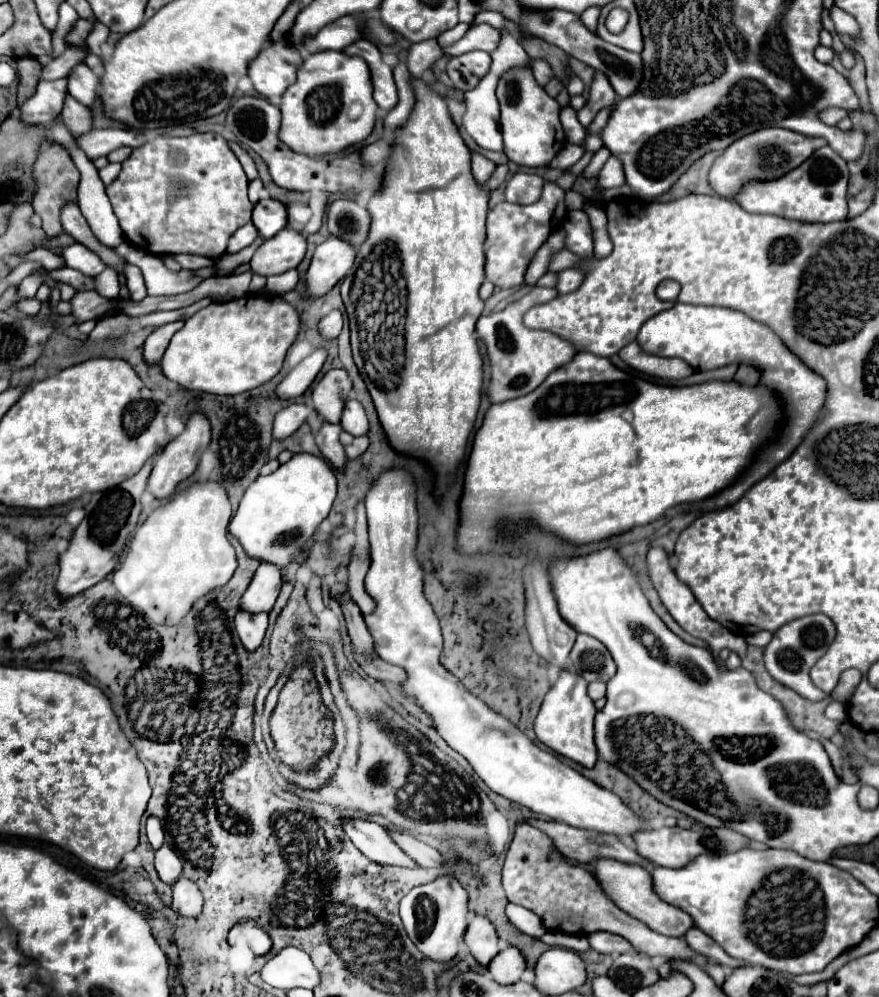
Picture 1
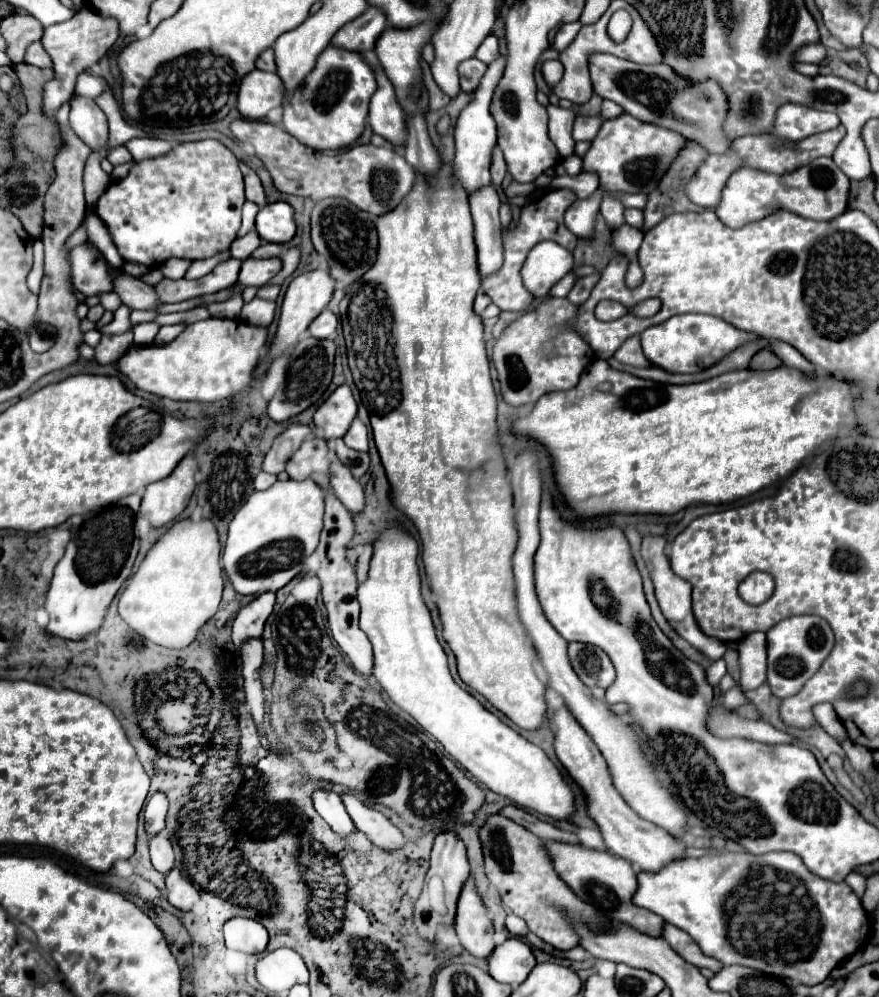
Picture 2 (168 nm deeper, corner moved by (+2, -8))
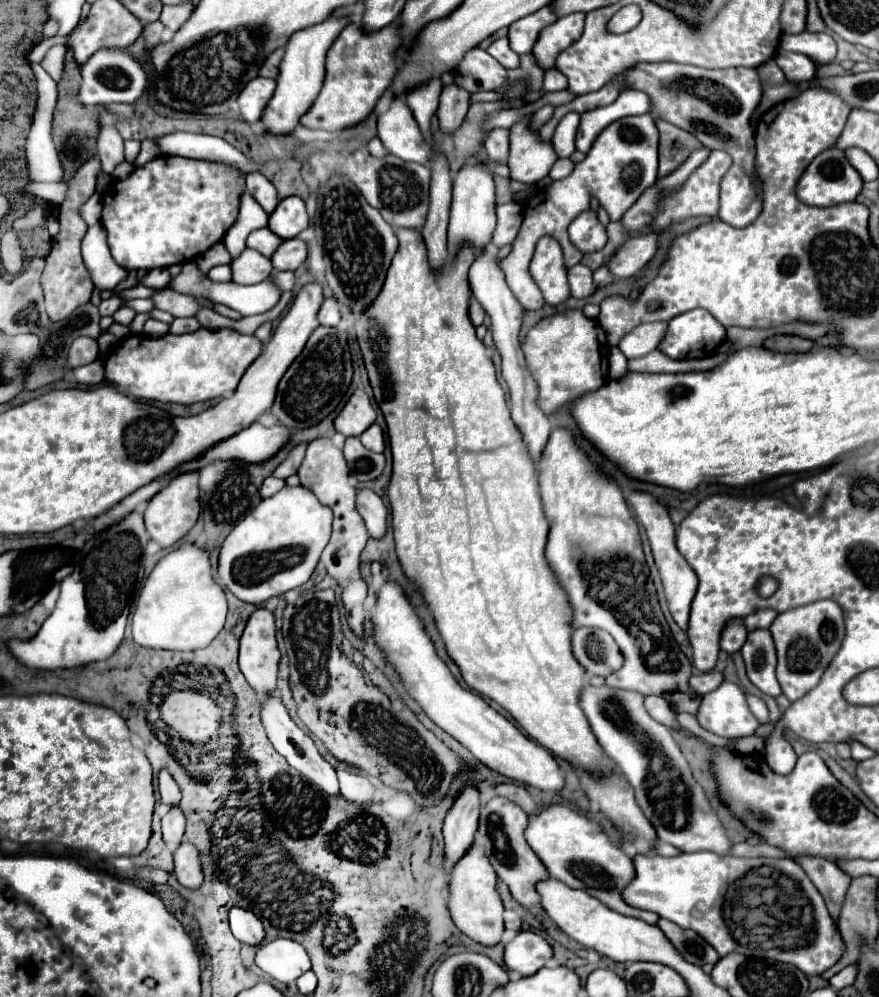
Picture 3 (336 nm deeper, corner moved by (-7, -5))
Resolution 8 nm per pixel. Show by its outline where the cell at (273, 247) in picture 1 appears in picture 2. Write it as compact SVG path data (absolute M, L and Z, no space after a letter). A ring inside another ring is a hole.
M247 258L241 264L237 282L243 286L259 288L259 286L267 284L279 270L281 270L281 258L267 258L267 260Z

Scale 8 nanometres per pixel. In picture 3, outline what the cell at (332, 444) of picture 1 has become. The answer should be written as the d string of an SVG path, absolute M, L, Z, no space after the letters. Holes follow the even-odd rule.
M360 489L356 493L356 509L364 517L370 537L380 539L386 531L386 505L372 489Z

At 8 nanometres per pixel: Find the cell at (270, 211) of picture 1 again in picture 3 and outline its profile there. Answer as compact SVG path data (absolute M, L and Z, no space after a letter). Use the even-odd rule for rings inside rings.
M300 197L282 199L270 215L268 227L282 239L296 237L302 229L308 227L308 213L304 201Z

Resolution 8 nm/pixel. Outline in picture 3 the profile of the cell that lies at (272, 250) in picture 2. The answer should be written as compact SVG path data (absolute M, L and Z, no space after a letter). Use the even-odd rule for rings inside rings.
M298 237L294 239L286 239L280 243L280 247L276 249L276 253L272 255L272 265L274 269L280 271L296 271L306 259L306 243Z

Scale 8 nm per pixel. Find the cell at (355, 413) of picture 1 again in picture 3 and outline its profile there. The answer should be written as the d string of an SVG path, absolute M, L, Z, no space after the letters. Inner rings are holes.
M374 423L372 427L368 427L362 435L360 435L360 441L364 447L368 447L370 451L376 451L376 453L382 453L384 451L384 433L380 429L378 423Z

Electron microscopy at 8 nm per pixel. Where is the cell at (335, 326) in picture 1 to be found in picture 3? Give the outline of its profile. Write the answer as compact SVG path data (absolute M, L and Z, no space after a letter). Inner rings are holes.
M332 297L324 299L320 313L318 313L318 321L324 327L336 327L340 323L340 307L338 307L336 299L332 299Z

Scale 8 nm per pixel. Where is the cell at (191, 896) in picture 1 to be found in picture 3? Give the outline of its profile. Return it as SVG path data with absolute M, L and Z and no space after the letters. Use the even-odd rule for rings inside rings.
M182 841L182 845L174 851L174 875L178 883L190 891L202 885L202 869L200 869L200 853L198 849Z

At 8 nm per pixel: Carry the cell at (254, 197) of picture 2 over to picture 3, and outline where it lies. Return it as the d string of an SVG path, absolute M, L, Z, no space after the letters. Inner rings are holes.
M250 171L250 175L246 177L246 189L248 193L262 205L262 209L266 213L272 213L274 207L278 205L278 195L274 185L258 171Z

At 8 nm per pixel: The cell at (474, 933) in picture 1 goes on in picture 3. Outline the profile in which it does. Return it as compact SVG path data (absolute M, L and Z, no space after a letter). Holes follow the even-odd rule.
M474 843L470 851L456 863L448 883L448 909L456 927L480 945L498 945L504 933L502 901L496 891L496 873L484 855L484 849Z

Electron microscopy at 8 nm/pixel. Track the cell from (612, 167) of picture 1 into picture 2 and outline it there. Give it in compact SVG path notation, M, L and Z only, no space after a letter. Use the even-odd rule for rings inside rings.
M597 190L587 200L577 200L567 212L565 212L565 226L569 232L573 232L577 238L593 240L595 238L595 218L601 204L601 190Z

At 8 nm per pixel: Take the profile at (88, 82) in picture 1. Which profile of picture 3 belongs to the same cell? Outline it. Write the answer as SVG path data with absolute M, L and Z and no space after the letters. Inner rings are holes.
M100 121L98 157L100 157L104 173L112 173L114 167L124 161L124 139L120 137L114 125L104 123L104 121Z

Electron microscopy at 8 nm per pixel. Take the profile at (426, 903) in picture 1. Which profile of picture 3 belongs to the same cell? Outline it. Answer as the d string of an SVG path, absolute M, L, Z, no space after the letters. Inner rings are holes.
M466 787L454 801L442 827L446 873L472 847L478 829L478 815L480 815L480 795L474 787Z

